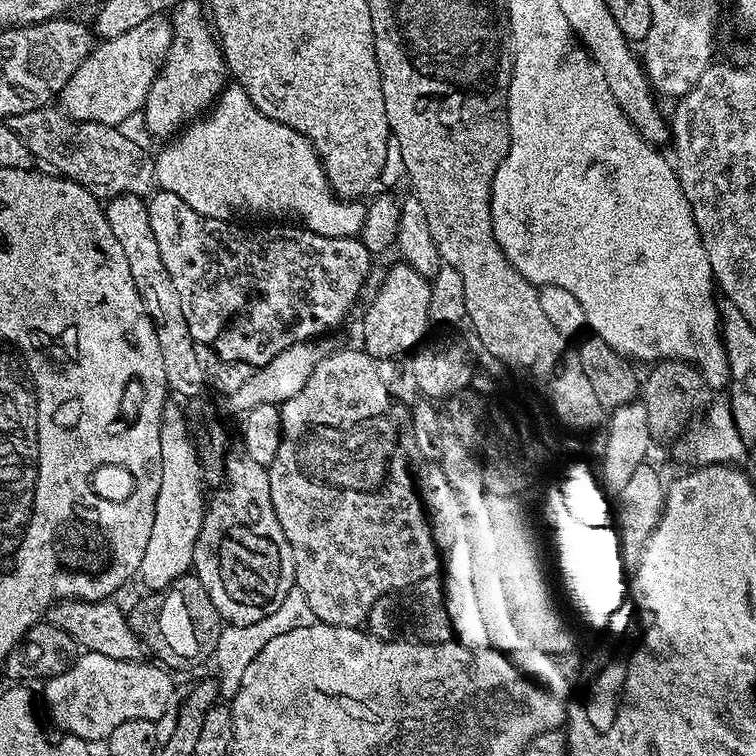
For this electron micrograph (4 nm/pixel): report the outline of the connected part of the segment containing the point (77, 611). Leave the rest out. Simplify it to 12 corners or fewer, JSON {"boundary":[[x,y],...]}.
{"boundary":[[64,598],[47,623],[84,652],[143,661],[125,609]]}

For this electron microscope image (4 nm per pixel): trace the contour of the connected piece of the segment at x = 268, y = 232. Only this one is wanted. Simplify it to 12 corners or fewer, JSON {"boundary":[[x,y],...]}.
{"boundary":[[147,197],[197,344],[263,369],[360,296],[354,236]]}

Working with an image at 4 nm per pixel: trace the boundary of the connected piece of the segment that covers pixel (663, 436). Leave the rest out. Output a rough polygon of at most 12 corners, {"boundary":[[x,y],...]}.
{"boundary":[[661,360],[642,380],[653,441],[672,442],[714,392],[695,364]]}

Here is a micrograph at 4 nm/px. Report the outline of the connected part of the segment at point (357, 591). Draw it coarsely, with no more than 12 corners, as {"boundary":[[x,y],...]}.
{"boundary":[[359,347],[280,405],[270,502],[319,623],[441,571],[454,513]]}

